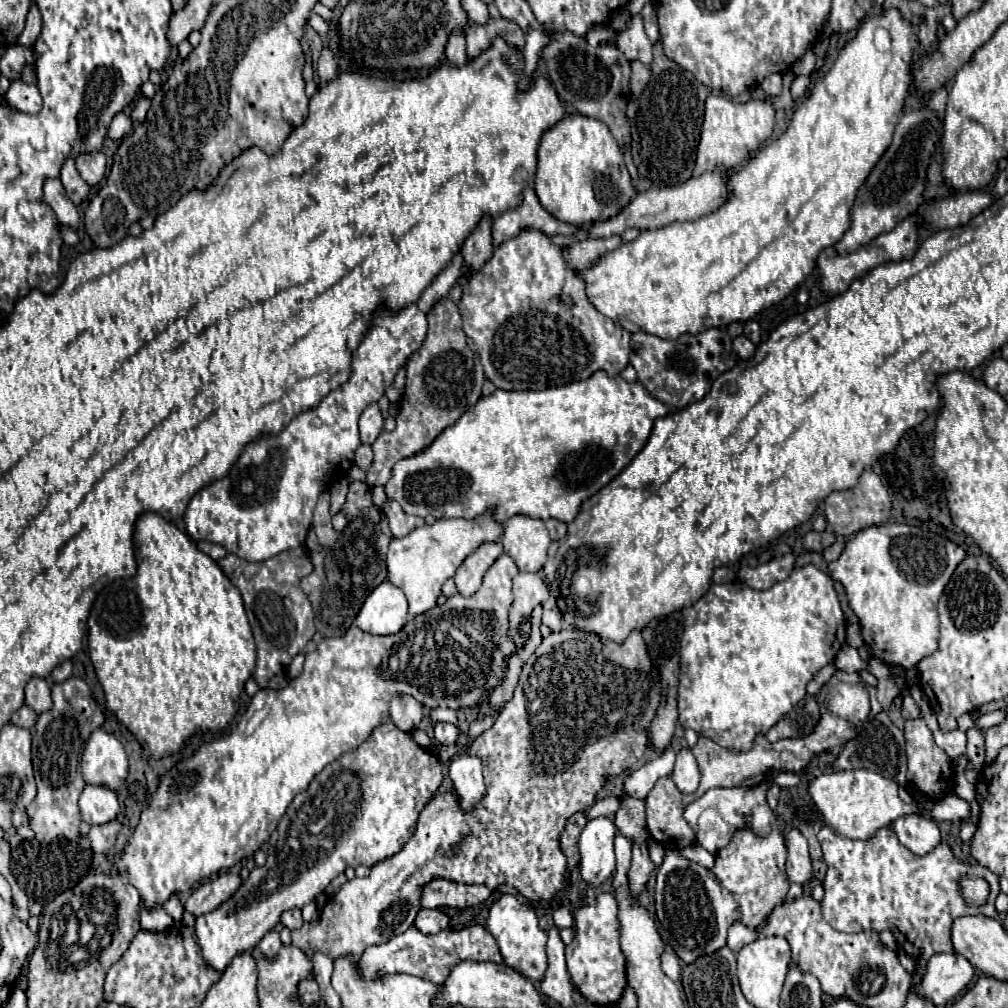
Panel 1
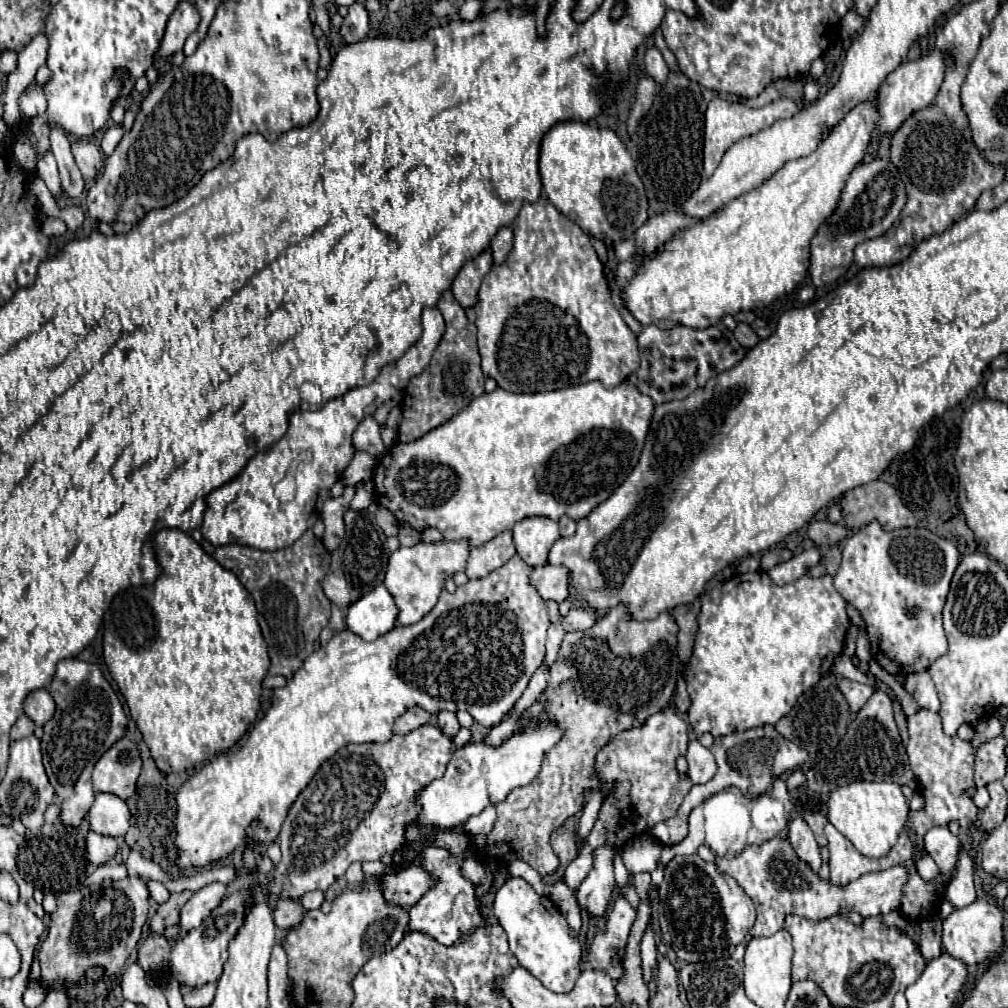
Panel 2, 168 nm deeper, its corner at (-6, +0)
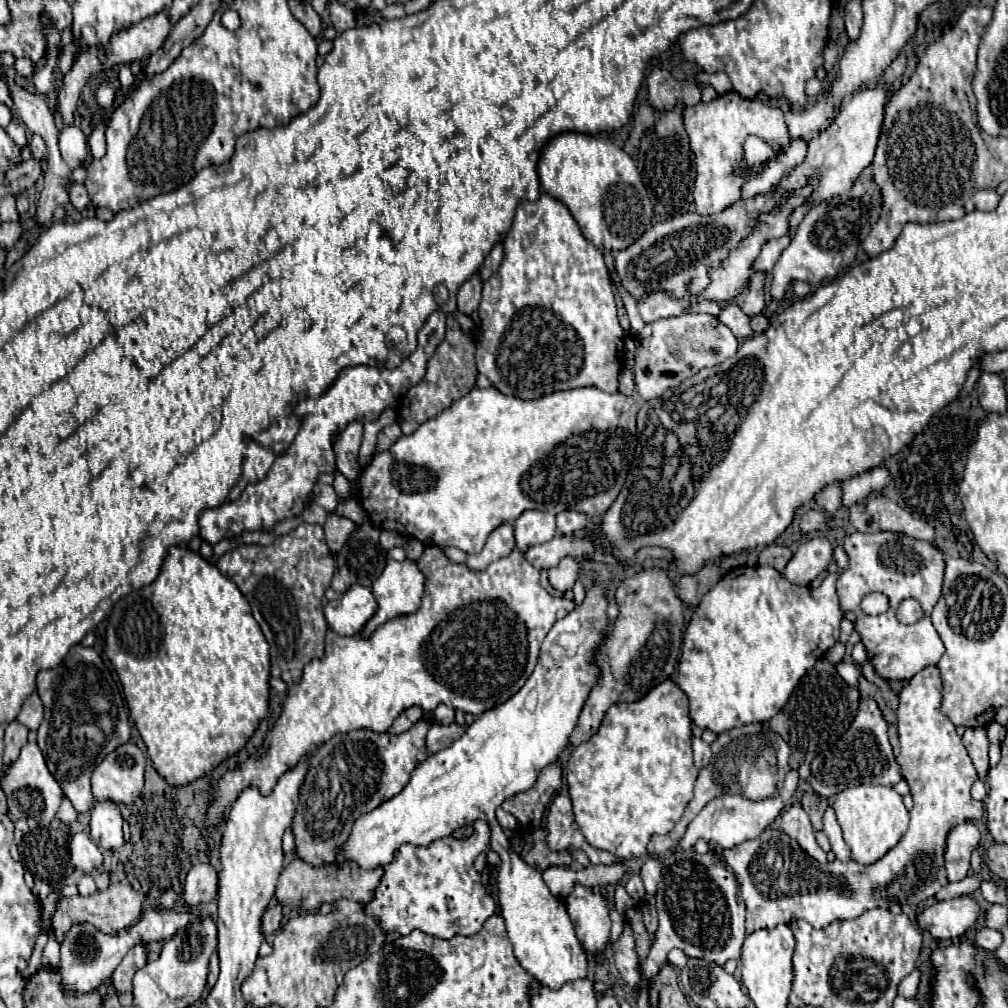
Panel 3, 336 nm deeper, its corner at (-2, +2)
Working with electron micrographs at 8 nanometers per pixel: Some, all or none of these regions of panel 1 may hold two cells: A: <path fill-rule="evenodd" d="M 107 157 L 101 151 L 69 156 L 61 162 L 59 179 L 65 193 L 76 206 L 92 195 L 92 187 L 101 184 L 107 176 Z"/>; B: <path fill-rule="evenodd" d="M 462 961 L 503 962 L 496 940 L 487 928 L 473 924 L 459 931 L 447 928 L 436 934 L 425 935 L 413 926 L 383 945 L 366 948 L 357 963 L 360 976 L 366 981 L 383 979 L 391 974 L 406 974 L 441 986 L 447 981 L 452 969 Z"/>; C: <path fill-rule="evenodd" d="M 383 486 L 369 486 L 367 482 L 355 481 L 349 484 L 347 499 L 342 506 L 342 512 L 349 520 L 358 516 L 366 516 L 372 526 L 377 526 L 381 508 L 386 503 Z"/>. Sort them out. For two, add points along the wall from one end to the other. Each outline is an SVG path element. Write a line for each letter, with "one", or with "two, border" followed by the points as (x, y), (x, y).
A: two, border (75, 156), (74, 166), (79, 175), (91, 187)
B: one
C: two, border (370, 487), (370, 500), (380, 510)

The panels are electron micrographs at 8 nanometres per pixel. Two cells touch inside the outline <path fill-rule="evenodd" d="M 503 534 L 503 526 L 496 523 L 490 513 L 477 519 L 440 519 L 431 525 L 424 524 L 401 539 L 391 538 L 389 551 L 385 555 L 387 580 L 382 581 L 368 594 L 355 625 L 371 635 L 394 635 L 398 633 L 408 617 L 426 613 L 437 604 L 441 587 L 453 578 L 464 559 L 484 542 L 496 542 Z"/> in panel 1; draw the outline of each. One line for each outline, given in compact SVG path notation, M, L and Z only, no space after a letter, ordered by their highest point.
M490 513L477 519L440 519L431 525L424 524L401 539L391 538L385 555L387 581L402 590L408 600L409 617L426 613L437 604L441 587L453 578L464 559L484 542L496 542L503 534L503 526L496 523Z
M385 580L368 594L356 614L355 625L371 635L394 635L404 627L408 617L404 593Z

